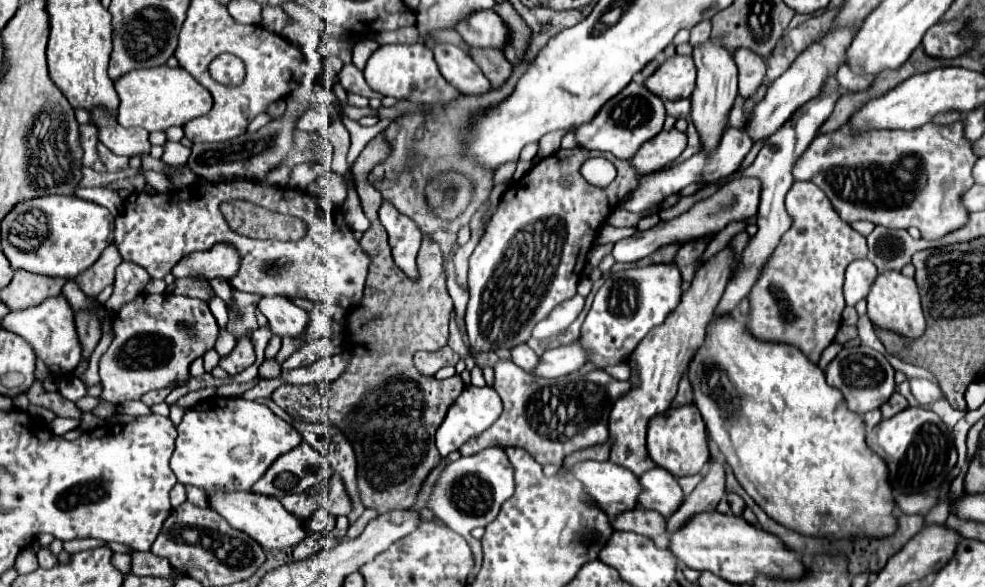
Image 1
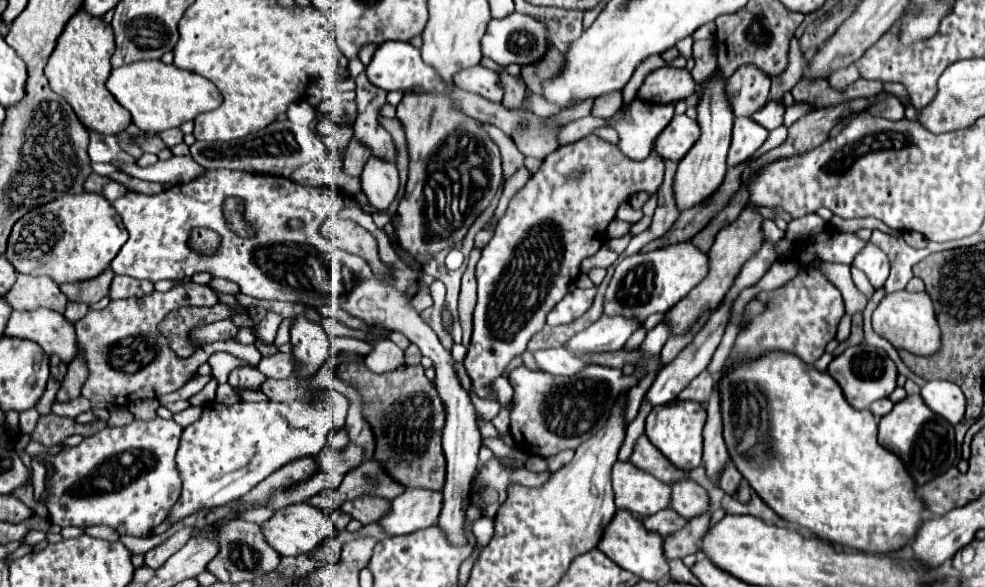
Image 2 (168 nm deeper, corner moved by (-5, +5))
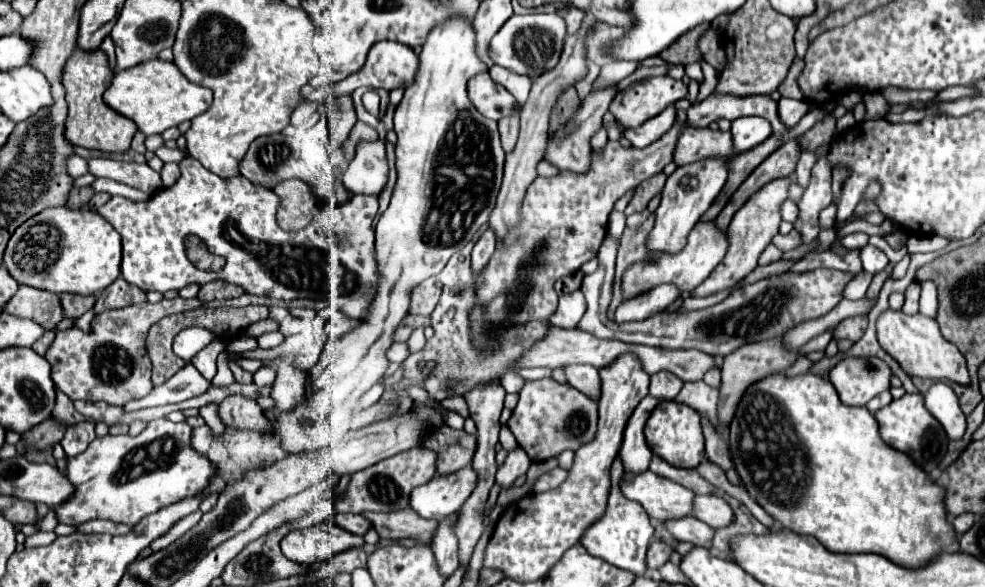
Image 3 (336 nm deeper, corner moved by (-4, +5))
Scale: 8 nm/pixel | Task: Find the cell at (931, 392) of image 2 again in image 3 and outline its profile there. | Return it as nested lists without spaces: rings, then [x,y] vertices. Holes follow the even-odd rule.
[[[944,382],[932,384],[930,390],[924,392],[924,404],[926,404],[928,412],[936,420],[940,420],[948,438],[952,438],[952,440],[962,438],[962,434],[966,430],[966,416],[960,408],[956,392],[948,384],[944,384]]]

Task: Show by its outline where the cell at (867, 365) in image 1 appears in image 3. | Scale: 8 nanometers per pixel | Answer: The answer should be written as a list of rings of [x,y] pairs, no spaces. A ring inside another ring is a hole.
[[[844,358],[828,374],[840,400],[848,406],[864,406],[884,390],[890,390],[892,370],[880,358]]]

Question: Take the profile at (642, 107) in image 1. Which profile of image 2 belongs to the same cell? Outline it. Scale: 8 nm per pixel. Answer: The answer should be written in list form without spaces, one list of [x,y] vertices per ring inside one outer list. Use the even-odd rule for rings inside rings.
[[[633,100],[627,110],[627,114],[615,114],[611,126],[619,132],[621,152],[633,160],[643,160],[649,156],[655,138],[671,122],[673,104],[647,104]]]

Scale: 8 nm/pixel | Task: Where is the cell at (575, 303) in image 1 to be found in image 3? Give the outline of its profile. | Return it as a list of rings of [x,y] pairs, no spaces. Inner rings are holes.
[[[580,290],[572,292],[572,294],[564,294],[560,298],[558,310],[550,316],[550,324],[558,326],[558,328],[576,328],[580,318],[586,312],[586,300],[584,294]]]

